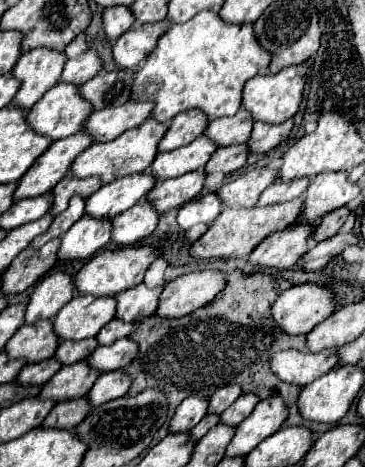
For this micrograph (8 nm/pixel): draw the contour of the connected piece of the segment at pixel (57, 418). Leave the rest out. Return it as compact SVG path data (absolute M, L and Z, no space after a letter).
M78 397L78 399L66 399L56 403L56 407L50 411L50 415L46 417L46 421L42 423L42 427L58 427L58 429L72 429L78 423L82 423L86 419L86 415L90 413L90 403L88 397Z

